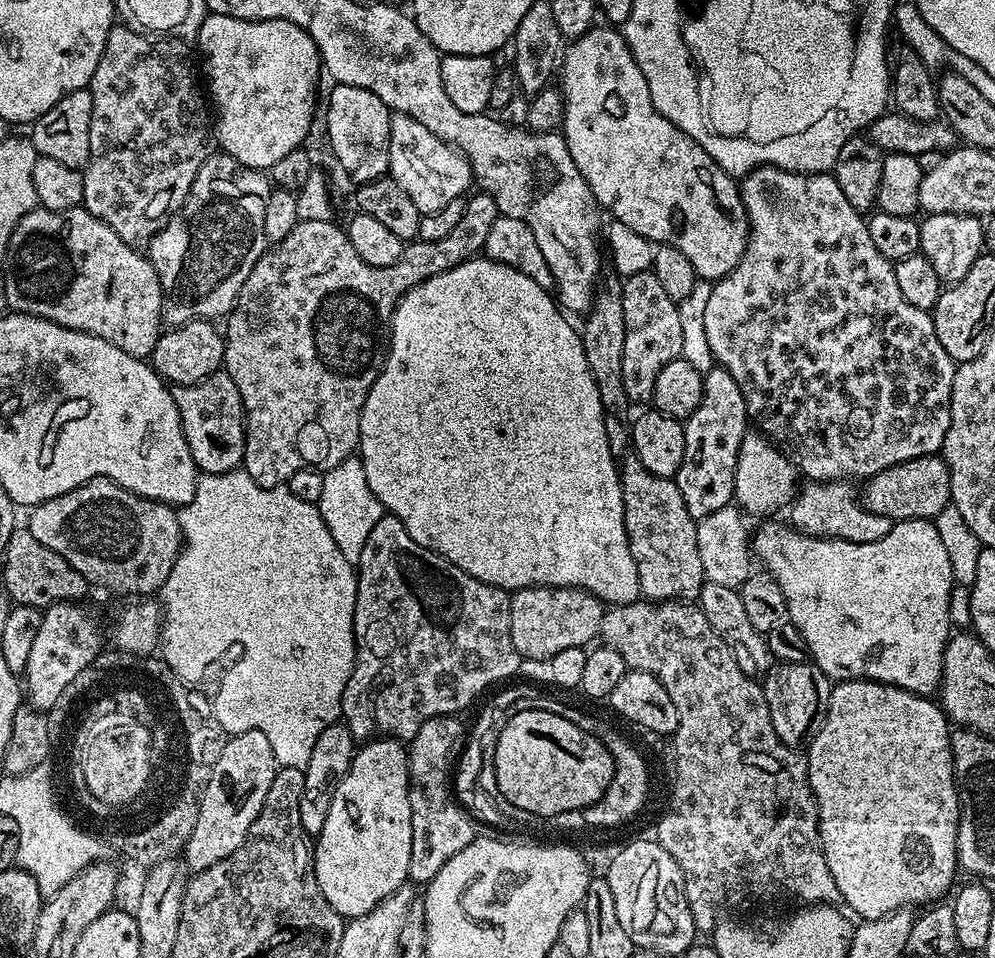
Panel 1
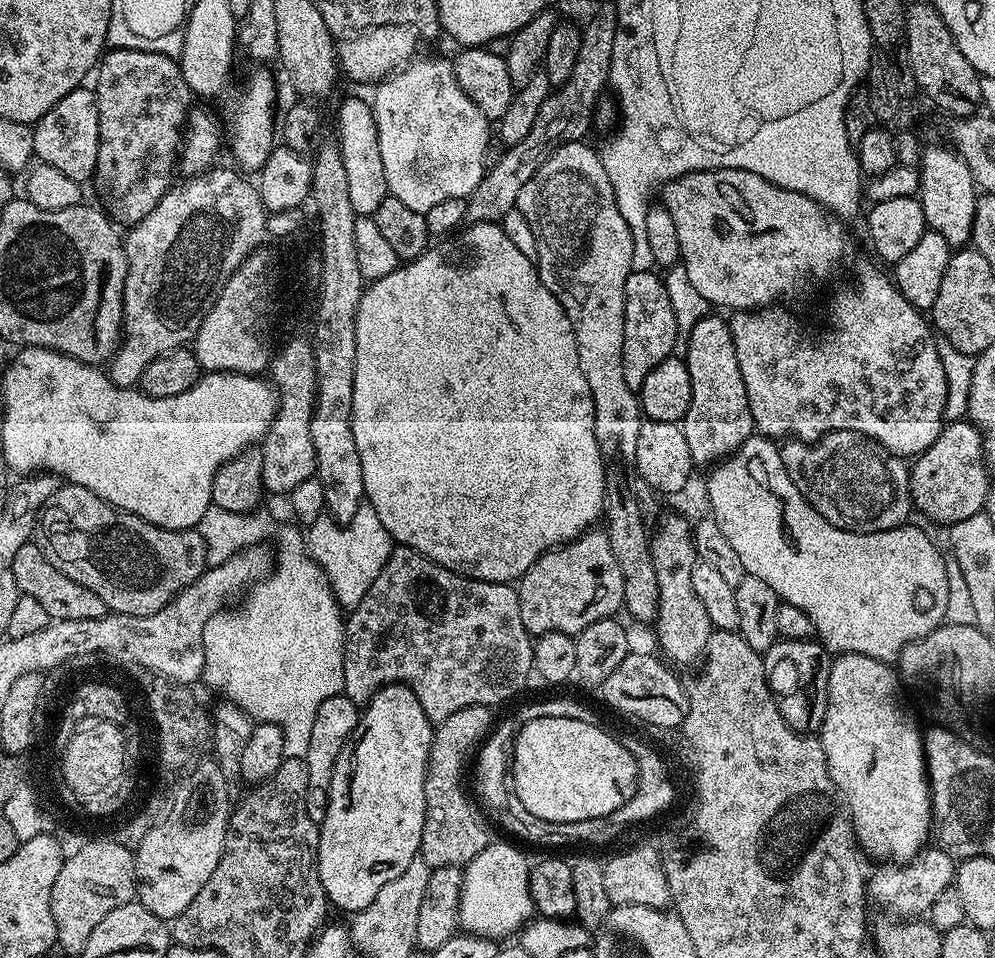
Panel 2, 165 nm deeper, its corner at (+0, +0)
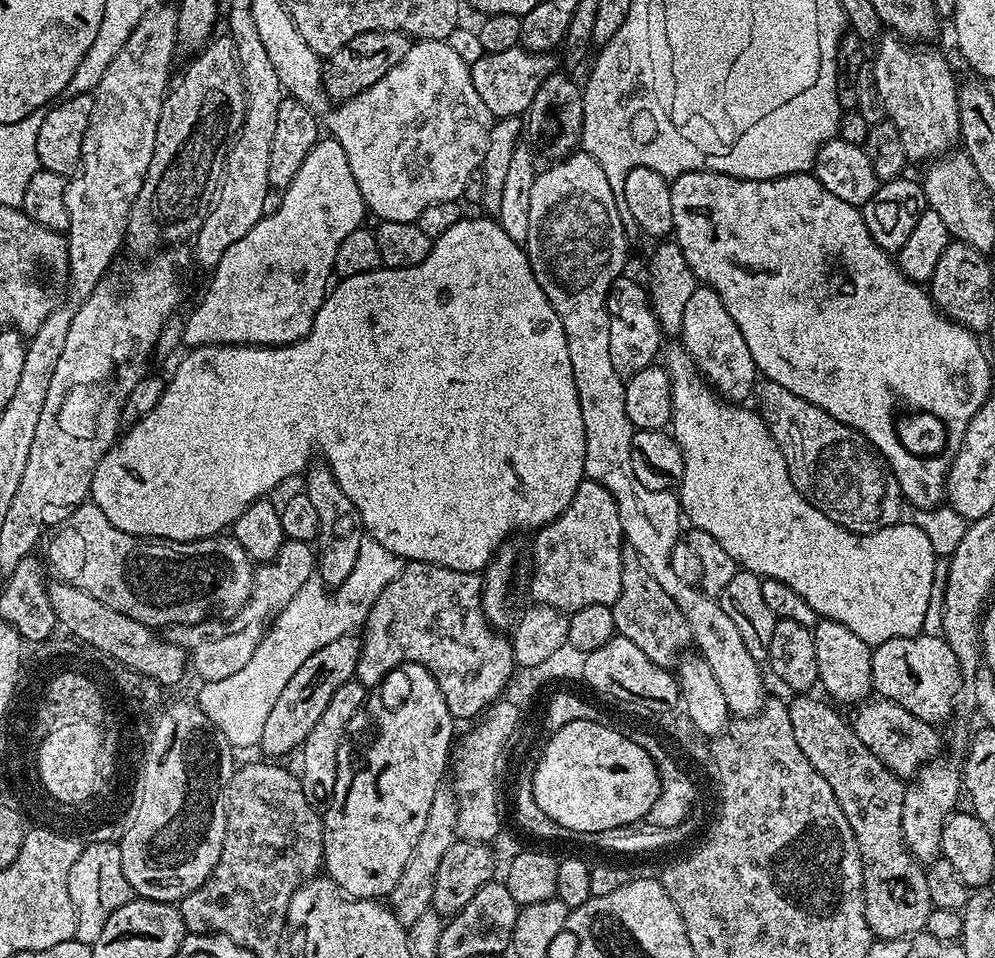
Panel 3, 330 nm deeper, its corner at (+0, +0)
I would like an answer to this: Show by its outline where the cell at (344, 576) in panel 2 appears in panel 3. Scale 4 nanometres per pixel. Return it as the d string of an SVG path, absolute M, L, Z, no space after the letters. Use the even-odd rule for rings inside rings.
M371 538L364 539L358 550L358 562L354 562L354 570L350 570L350 578L346 578L346 582L330 591L328 585L320 581L319 575L313 574L306 586L302 586L302 590L298 590L298 594L294 594L294 598L290 598L288 605L278 613L258 642L254 654L250 654L250 662L246 662L238 674L206 680L199 685L200 693L194 696L195 703L199 704L206 718L226 734L233 749L255 749L259 745L270 709L274 702L278 702L278 694L282 694L286 682L294 678L302 662L306 662L314 650L326 646L326 642L334 642L334 638L351 636L363 629L374 602L378 602L378 594L398 578L404 565L405 561L386 550L386 546Z

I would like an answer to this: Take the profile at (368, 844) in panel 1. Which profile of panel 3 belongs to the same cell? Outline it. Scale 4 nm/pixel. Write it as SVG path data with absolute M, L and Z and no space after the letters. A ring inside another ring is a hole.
M400 664L390 670L384 675L378 690L371 693L370 708L371 704L372 716L376 719L376 737L368 748L368 757L364 765L353 774L344 801L341 804L340 801L333 802L322 816L323 871L341 892L358 900L387 898L394 886L398 886L398 878L402 878L402 870L406 870L406 862L410 862L410 854L426 827L434 794L441 791L440 779L446 776L450 753L454 748L454 718L446 706L446 698L442 698L442 690L438 690L438 682L430 670L426 670L426 666Z

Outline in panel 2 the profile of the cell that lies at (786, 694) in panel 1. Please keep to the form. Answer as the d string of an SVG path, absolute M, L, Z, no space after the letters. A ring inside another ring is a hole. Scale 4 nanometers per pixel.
M781 640L770 646L766 653L770 663L767 665L768 688L774 702L786 718L788 725L801 734L819 733L826 718L828 705L828 670L830 653L823 644L811 640Z

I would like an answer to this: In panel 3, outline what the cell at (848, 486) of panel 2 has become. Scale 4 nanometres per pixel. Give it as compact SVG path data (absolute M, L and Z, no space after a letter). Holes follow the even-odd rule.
M773 380L757 383L754 400L760 403L759 414L786 458L794 486L826 518L859 536L901 523L900 511L906 508L906 501L898 478L862 433Z

